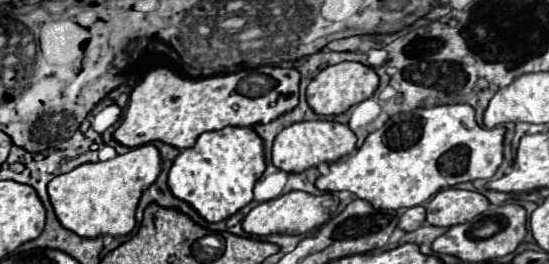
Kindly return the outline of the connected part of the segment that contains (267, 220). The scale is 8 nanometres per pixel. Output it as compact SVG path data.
M289 191L289 193L283 193L281 197L277 199L271 199L271 201L265 201L265 203L259 203L255 205L247 217L243 219L243 229L245 233L249 235L259 235L259 237L265 237L265 235L273 235L273 233L287 233L287 235L303 235L303 233L309 233L317 227L321 227L335 211L337 211L337 205L339 205L339 199L337 195L333 193L323 193L323 195L309 195L305 191Z

